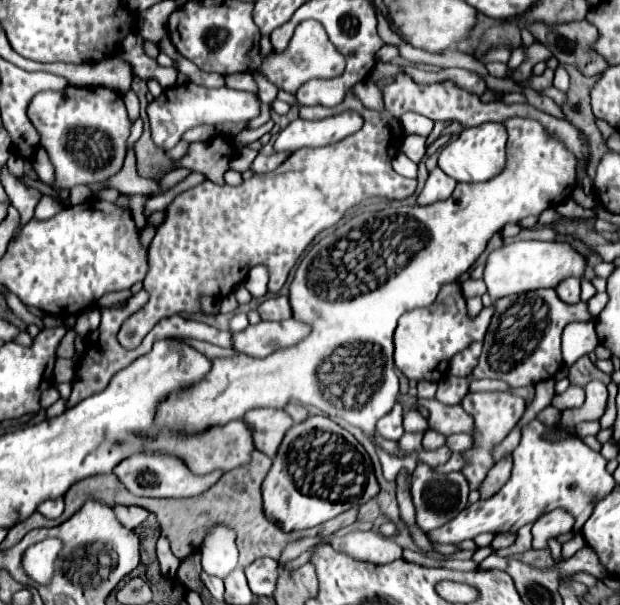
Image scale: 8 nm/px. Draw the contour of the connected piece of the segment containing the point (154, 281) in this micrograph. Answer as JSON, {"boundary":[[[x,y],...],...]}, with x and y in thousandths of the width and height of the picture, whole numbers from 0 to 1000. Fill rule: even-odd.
{"boundary":[[[644,122],[637,136],[618,149],[618,162],[621,185],[592,182],[573,155],[571,165],[566,159],[556,159],[550,172],[534,179],[502,175],[502,192],[485,195],[524,195],[556,182],[573,182],[589,195],[589,208],[544,238],[524,245],[485,245],[473,251],[447,281],[411,288],[389,307],[350,307],[334,298],[285,324],[269,344],[269,364],[260,370],[240,407],[244,440],[231,463],[231,479],[240,486],[240,496],[198,532],[189,552],[192,569],[198,575],[221,575],[234,552],[266,522],[292,516],[334,519],[324,512],[321,496],[327,489],[347,496],[369,489],[415,436],[424,436],[434,446],[431,483],[447,486],[498,400],[515,383],[540,374],[563,344],[602,324],[627,331],[650,331],[663,324],[673,311],[673,298],[644,291],[631,278],[631,264],[640,258],[650,231],[650,215],[644,205],[644,192],[650,185],[676,185],[682,192],[695,192],[702,202],[737,198],[753,212],[779,202],[808,202],[831,192],[866,198],[892,225],[908,231],[931,264],[944,268],[937,307],[944,321],[956,317],[956,298],[947,291],[947,271],[953,264],[950,231],[915,198],[895,195],[853,172],[815,172],[808,165],[779,172],[769,155],[740,145],[727,132],[673,139],[656,122]],[[560,162],[571,167],[577,179],[563,175]]]}

